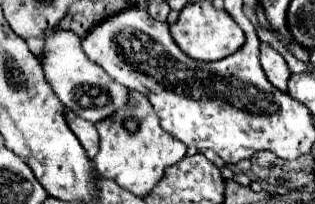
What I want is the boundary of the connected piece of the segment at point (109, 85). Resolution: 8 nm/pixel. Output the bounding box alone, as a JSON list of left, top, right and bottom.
[40,28,128,122]

